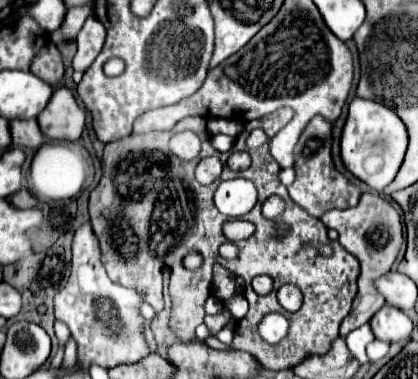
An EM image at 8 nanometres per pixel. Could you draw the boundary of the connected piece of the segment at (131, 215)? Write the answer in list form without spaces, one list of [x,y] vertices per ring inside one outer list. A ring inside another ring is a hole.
[[[203,117],[181,119],[171,131],[165,131],[165,133],[145,133],[145,135],[131,133],[125,139],[105,145],[103,177],[101,177],[99,185],[91,191],[91,197],[89,197],[89,215],[91,215],[93,233],[97,235],[99,245],[101,245],[101,261],[105,265],[105,271],[109,273],[109,277],[115,283],[137,289],[145,297],[145,301],[159,313],[163,307],[161,271],[163,271],[163,267],[171,269],[169,291],[171,291],[171,301],[173,301],[173,331],[177,337],[181,337],[185,341],[191,341],[195,337],[195,327],[203,323],[203,317],[205,317],[203,307],[205,307],[205,301],[209,299],[209,295],[213,293],[213,289],[211,289],[213,269],[211,267],[219,259],[219,251],[217,251],[219,245],[225,241],[221,227],[227,219],[213,205],[213,193],[215,193],[219,181],[205,185],[205,187],[195,181],[197,161],[201,161],[203,157],[209,157],[209,155],[215,155],[221,161],[229,159],[229,153],[219,153],[211,147],[209,137],[207,137],[207,121]],[[187,129],[197,133],[203,143],[201,153],[195,161],[181,161],[179,157],[175,157],[169,151],[171,135],[175,135],[179,131],[187,131]],[[191,251],[197,251],[203,255],[203,259],[205,259],[203,271],[187,271],[183,267],[183,257]]]

